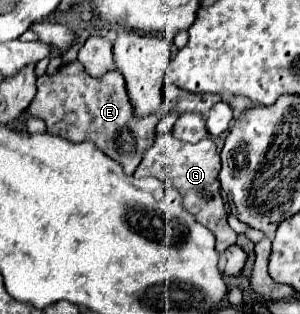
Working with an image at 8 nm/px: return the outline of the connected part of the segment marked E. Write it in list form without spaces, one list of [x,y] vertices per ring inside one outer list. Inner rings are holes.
[[[72,61],[60,67],[56,75],[38,77],[38,93],[28,107],[28,115],[40,117],[46,123],[46,131],[52,135],[62,135],[68,141],[92,141],[96,147],[118,161],[126,175],[132,175],[138,167],[142,153],[156,139],[156,125],[162,115],[136,117],[124,77],[118,69],[108,71],[102,77],[90,77],[80,61]]]

